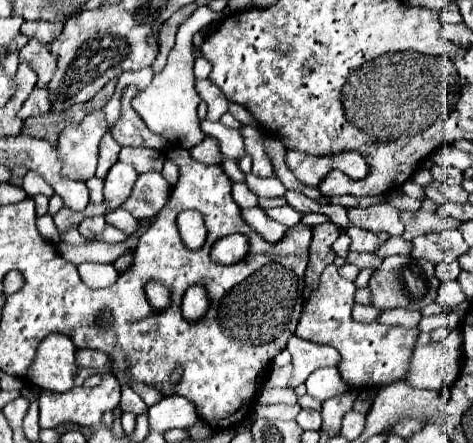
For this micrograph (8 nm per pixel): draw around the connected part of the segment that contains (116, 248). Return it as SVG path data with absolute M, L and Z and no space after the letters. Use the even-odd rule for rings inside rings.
M143 220L139 230L127 240L127 242L121 242L121 244L109 244L109 242L87 242L87 244L81 244L81 246L71 246L71 244L65 244L65 242L57 242L55 248L57 252L67 258L69 262L73 264L81 264L81 262L99 262L99 264L113 264L119 256L131 252L135 246L137 246L137 240L139 236L145 232L145 228L149 226L151 220Z

